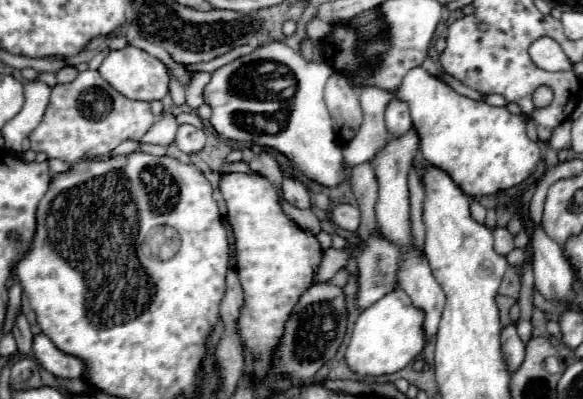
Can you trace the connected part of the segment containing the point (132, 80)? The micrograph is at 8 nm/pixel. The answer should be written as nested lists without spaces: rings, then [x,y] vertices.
[[[135,46],[111,50],[109,56],[103,60],[103,64],[99,66],[99,72],[117,92],[121,92],[123,96],[127,96],[131,100],[151,102],[151,100],[163,100],[169,94],[171,76],[169,76],[167,66],[161,60],[157,60],[155,56],[151,56],[145,50],[135,48]]]

